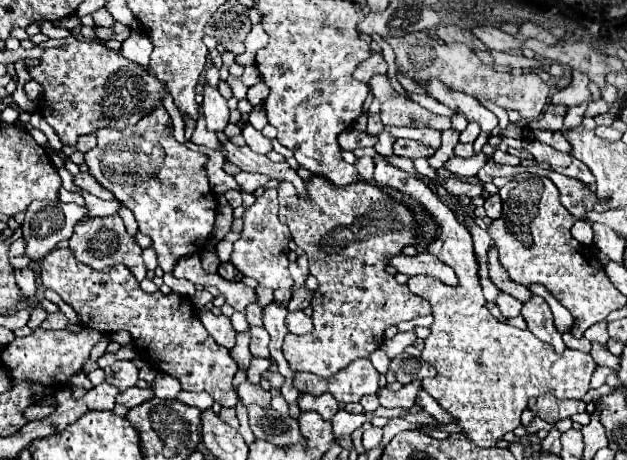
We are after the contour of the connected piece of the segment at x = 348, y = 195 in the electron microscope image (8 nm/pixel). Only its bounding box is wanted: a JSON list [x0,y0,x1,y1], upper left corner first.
[279,176,431,378]

